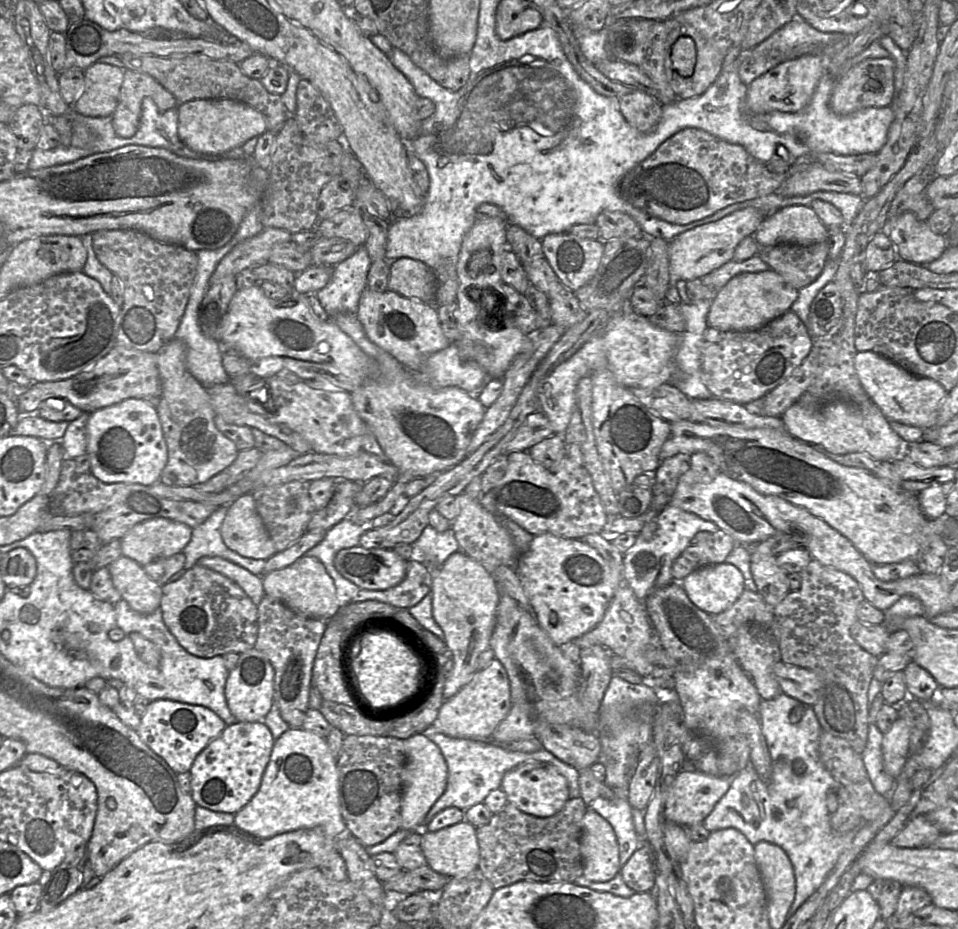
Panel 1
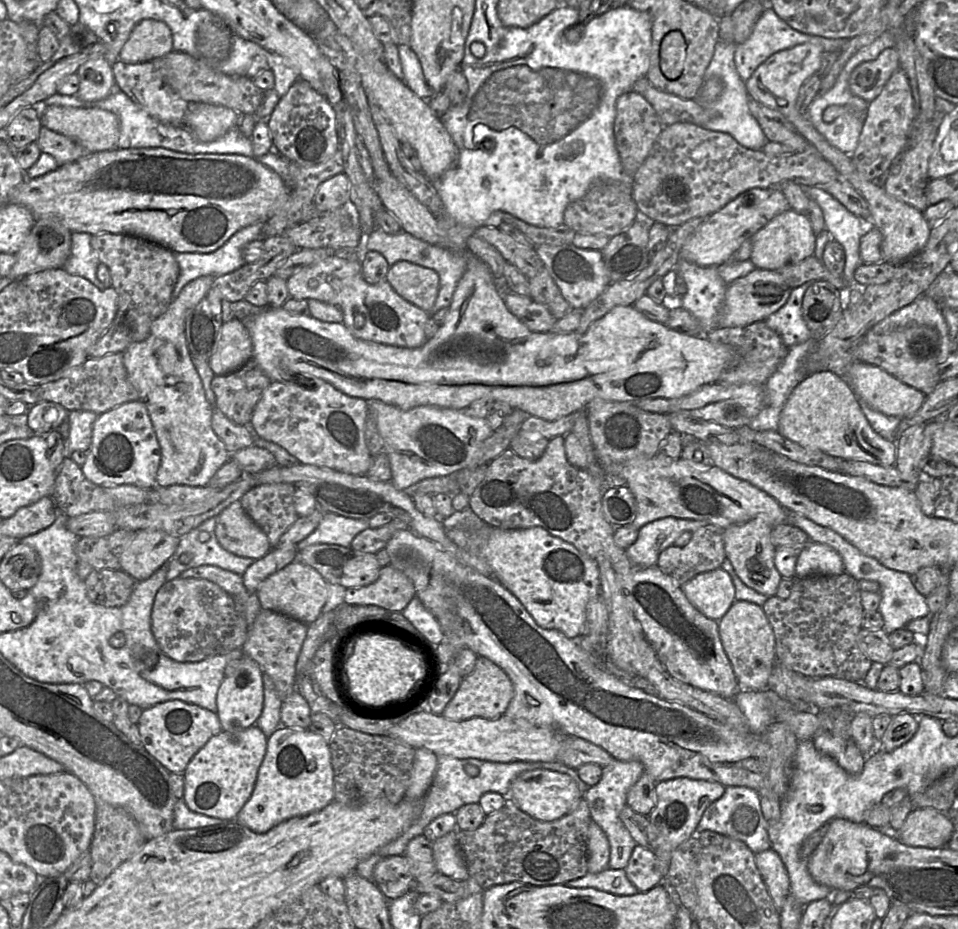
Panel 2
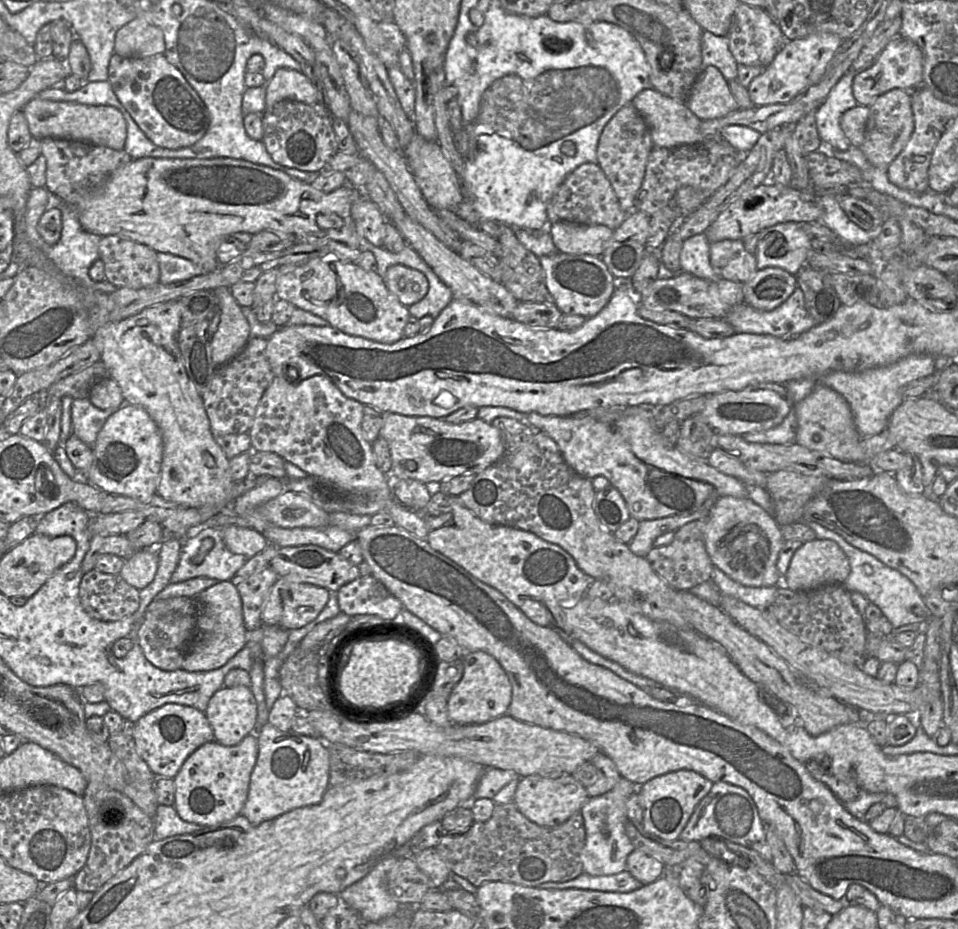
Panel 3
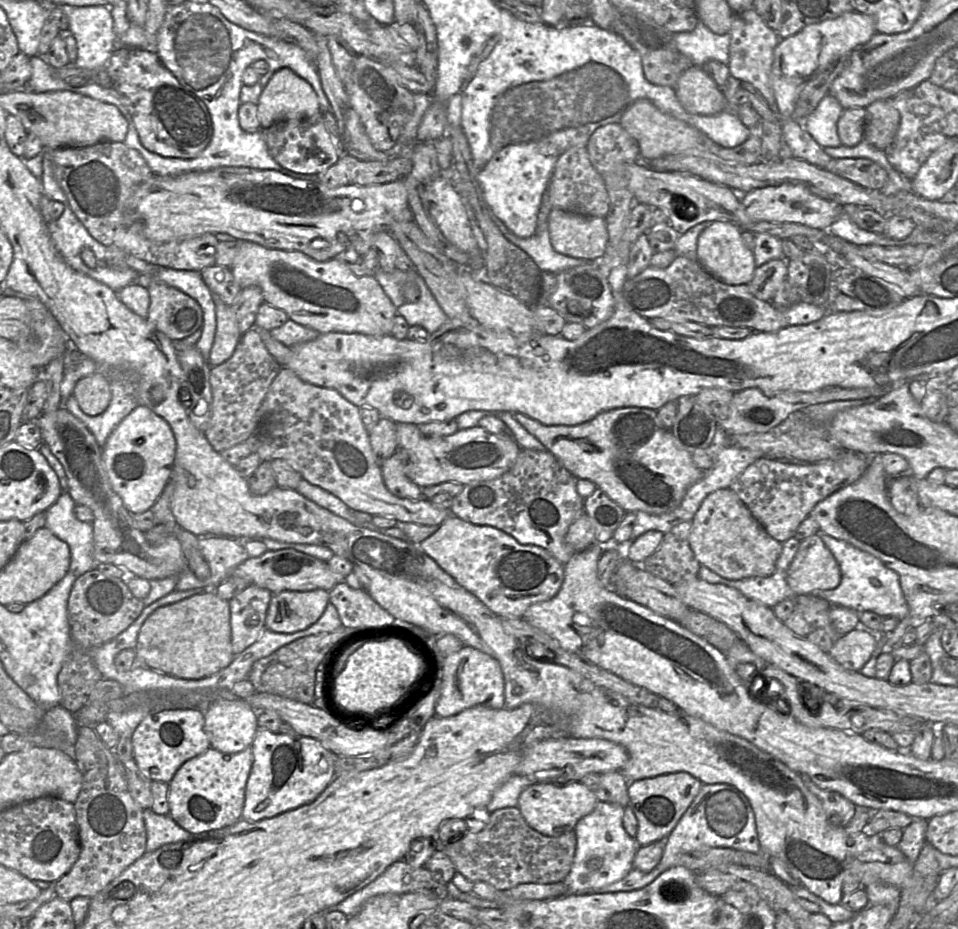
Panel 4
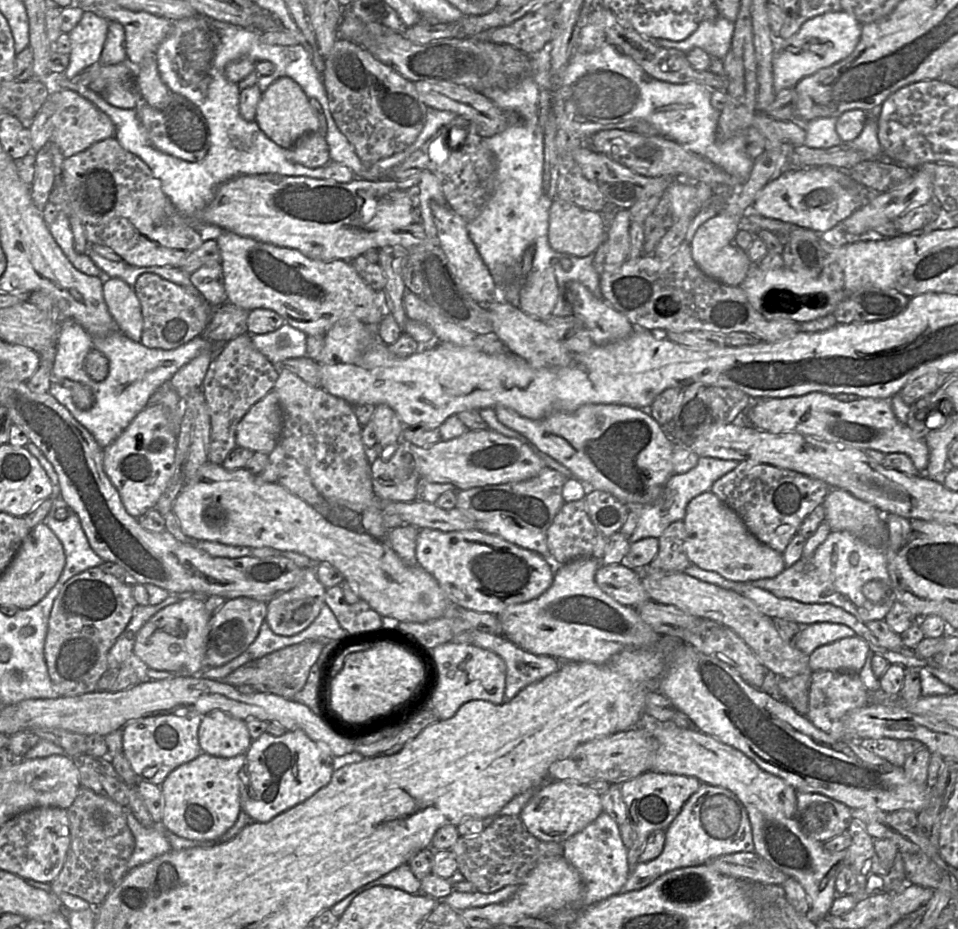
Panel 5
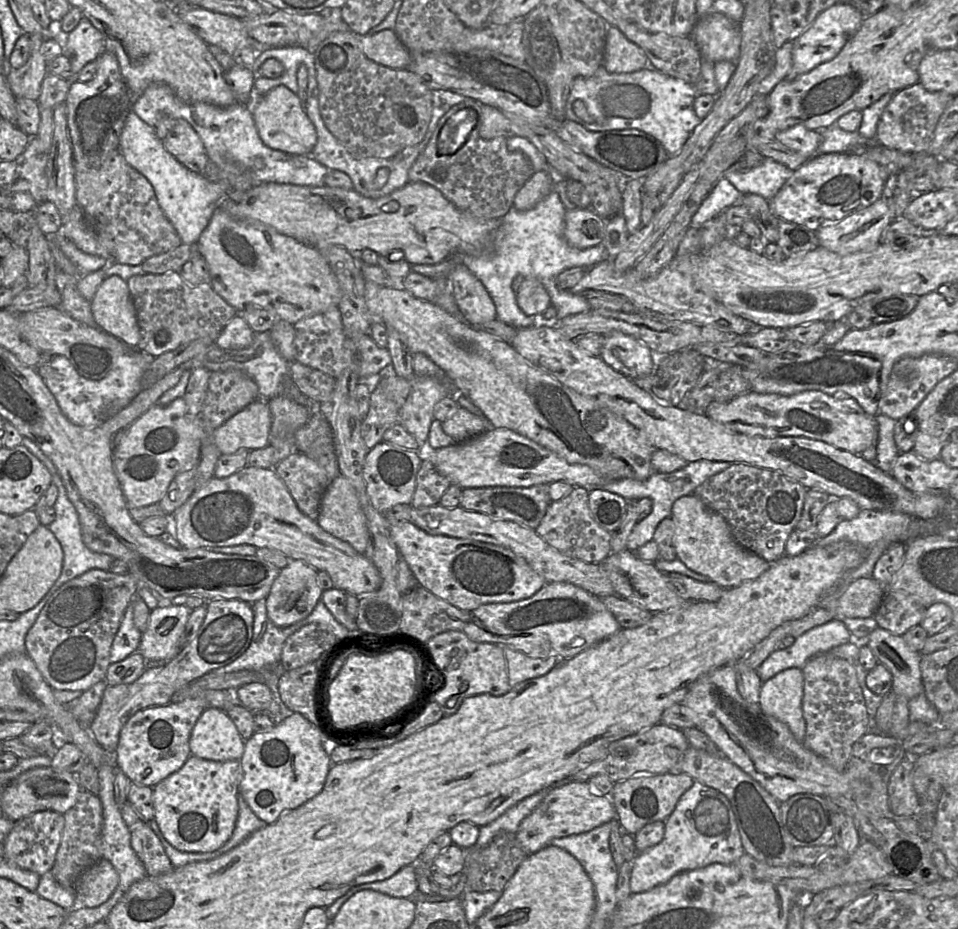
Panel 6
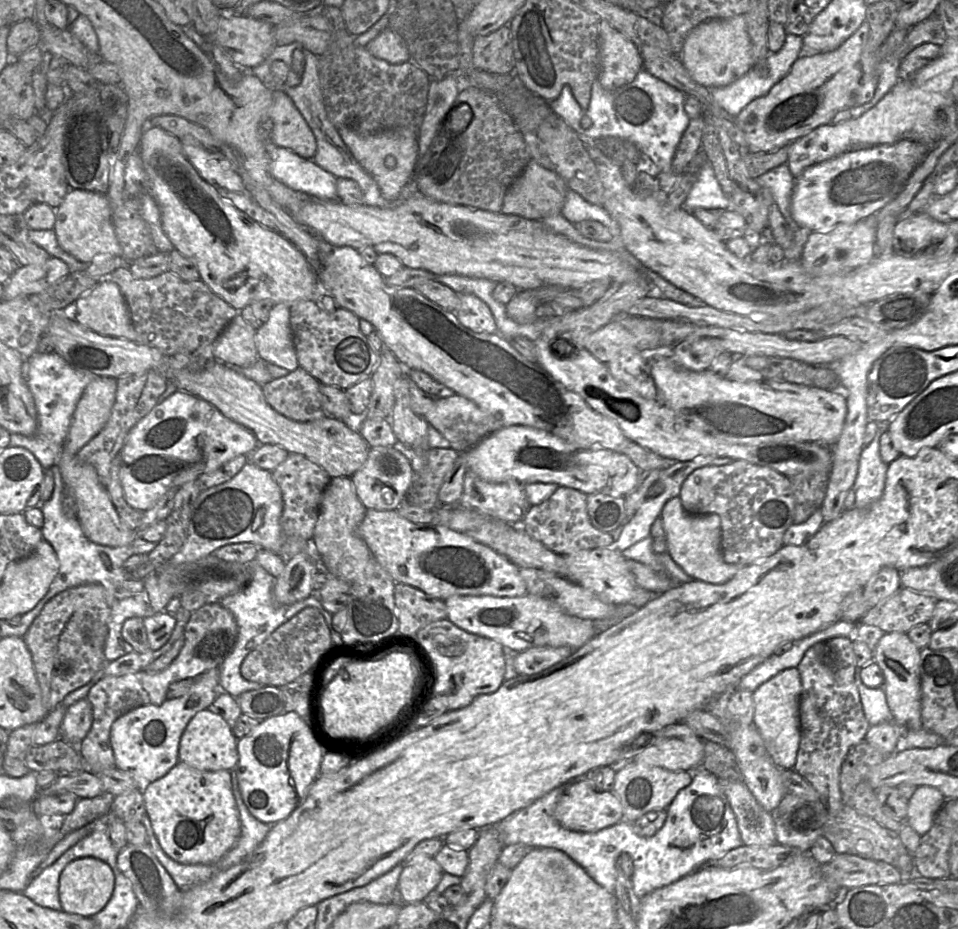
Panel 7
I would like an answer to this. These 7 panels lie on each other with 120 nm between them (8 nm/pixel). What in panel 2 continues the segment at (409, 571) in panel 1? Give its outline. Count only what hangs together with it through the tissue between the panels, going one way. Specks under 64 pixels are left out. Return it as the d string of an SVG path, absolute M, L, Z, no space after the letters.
M392 565L380 569L378 579L370 585L346 589L347 605L374 605L393 612L402 612L415 597L412 581Z

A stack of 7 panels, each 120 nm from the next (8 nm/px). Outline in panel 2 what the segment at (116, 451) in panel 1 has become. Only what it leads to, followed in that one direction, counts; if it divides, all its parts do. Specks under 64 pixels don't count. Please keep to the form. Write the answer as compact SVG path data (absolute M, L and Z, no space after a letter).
M139 400L124 403L98 415L92 442L81 470L92 483L110 488L129 484L142 489L156 486L161 448L147 407Z

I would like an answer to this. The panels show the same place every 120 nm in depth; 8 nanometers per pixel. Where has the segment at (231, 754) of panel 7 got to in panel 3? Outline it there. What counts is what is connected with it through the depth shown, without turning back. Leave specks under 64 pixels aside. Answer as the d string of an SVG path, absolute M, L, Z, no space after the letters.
M222 686L210 698L205 710L214 740L234 746L257 727L257 704L248 686Z

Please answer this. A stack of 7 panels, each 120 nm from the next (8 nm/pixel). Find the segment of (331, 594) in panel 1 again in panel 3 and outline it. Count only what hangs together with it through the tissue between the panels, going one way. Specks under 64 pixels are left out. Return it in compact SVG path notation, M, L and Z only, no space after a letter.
M279 577L270 588L262 609L263 625L296 630L313 621L323 610L330 591Z

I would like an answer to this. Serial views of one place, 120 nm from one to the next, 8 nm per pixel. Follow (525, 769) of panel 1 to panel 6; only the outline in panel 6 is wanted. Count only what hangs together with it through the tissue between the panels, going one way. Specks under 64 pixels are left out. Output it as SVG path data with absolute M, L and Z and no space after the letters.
M571 781L553 789L544 800L522 821L517 839L527 855L531 855L551 844L554 838L588 832L617 818L610 796L596 792L585 781Z

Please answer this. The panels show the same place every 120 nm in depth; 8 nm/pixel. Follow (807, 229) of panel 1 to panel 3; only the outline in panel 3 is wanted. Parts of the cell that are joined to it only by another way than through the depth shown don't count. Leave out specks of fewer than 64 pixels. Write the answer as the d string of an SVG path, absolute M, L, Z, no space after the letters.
M783 222L757 234L756 267L778 267L792 275L806 265L811 236L796 222Z

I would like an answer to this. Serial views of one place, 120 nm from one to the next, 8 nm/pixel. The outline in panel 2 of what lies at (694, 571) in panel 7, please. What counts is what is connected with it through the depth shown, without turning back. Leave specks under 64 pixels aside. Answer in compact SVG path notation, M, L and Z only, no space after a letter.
M756 517L741 524L731 525L723 530L726 559L740 578L751 589L768 598L775 595L782 580L774 564L776 547L771 541L773 525L763 517Z

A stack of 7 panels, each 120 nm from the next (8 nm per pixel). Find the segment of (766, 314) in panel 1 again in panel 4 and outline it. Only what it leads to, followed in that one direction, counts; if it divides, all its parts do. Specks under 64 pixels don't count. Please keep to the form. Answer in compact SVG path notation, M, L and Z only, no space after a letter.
M775 259L756 267L747 286L756 298L762 301L771 301L780 284L786 279L786 261Z

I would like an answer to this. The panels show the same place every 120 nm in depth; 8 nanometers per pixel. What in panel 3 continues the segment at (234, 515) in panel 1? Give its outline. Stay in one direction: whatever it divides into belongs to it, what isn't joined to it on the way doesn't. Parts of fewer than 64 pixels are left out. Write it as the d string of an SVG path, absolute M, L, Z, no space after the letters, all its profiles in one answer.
M229 525L221 530L227 548L247 559L262 552L269 545L263 534L253 528Z

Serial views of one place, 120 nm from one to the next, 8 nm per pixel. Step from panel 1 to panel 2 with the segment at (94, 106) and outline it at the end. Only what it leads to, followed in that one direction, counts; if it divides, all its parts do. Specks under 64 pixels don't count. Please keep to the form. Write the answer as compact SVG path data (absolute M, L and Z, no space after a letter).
M103 57L86 61L78 68L76 74L79 77L76 96L82 101L102 100L116 89L112 65Z

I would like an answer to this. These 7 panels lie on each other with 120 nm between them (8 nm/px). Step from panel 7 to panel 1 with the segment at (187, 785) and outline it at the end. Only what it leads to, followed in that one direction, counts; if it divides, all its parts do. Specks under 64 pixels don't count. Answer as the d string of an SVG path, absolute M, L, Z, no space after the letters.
M236 722L226 725L222 733L211 740L197 755L189 772L191 774L191 797L196 805L215 812L236 814L256 794L263 773L270 760L274 745L271 731L263 722Z

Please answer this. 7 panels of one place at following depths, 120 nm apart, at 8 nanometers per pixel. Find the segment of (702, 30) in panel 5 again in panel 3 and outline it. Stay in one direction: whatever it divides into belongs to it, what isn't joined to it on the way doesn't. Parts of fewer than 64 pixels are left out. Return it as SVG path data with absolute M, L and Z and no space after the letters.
M704 30L701 46L704 67L716 67L727 82L736 80L738 64L730 52L727 36L716 36Z

